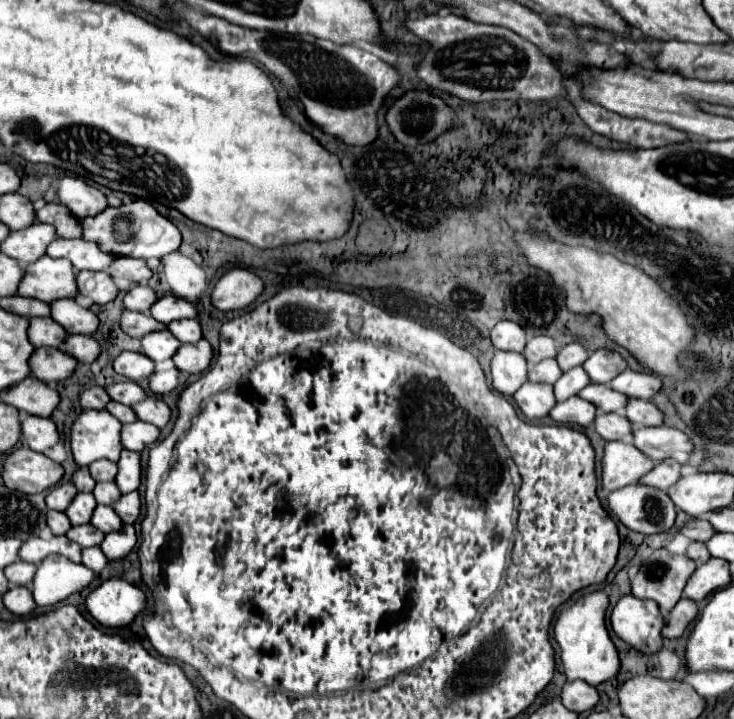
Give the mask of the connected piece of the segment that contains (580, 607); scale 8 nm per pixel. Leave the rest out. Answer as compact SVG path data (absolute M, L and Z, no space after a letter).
M597 590L581 596L571 606L561 610L555 622L555 640L561 648L561 660L563 660L567 680L583 680L591 686L597 686L617 674L619 656L605 628L607 602L609 602L607 596Z

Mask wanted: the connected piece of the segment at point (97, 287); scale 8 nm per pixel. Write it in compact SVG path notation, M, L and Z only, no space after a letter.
M79 272L77 274L77 290L79 294L91 298L95 304L111 302L117 296L117 286L113 290L113 280L107 272Z

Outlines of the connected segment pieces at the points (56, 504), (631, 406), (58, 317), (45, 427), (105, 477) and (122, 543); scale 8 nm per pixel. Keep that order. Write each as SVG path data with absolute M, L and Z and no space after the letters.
M65 482L65 484L59 484L59 486L51 488L51 492L47 494L45 502L47 502L47 506L49 506L51 510L63 512L63 510L69 506L69 502L73 500L75 494L77 494L77 488L75 488L71 482Z
M637 398L627 400L625 416L635 426L661 426L663 424L661 410L655 404L645 402L645 400L637 400Z
M61 298L61 300L53 300L51 306L51 318L61 324L69 334L93 334L97 330L97 316L87 310L81 308L79 304L75 304L75 300L71 298Z
M23 414L21 434L23 434L23 442L35 452L45 452L59 440L57 428L49 418L31 416L31 414Z
M97 460L89 464L89 472L97 482L111 482L117 476L117 464L111 460Z
M125 524L121 530L105 534L105 538L101 542L101 550L109 560L115 560L115 558L127 556L131 552L131 548L135 546L135 542L137 542L135 528Z

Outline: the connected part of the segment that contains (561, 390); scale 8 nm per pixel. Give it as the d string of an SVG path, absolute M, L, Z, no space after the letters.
M581 366L571 368L567 372L563 372L563 376L557 380L557 384L553 384L553 392L557 400L567 400L569 396L575 396L581 388L585 388L591 382L591 378L585 374L585 370Z

